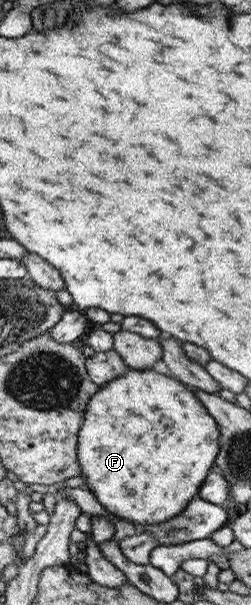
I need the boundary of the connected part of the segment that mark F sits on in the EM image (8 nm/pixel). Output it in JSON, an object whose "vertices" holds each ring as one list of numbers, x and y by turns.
{"vertices":[[161,366,138,370,137,368,129,369,123,372,121,376,111,380,108,384,101,387,95,399,91,400,91,407,87,407,87,423,83,423,83,435,78,435,79,459,83,459,83,474,87,480,89,490,97,496,99,503,103,504,107,512,127,521,141,525,159,524,159,522,169,522,178,517,187,505,190,505,191,498,198,495,203,482,206,482,207,475,216,463,215,457,218,457,221,449,221,429,218,423,209,412,206,411,202,400,198,398,193,390,189,391,183,382,180,382,173,375,165,371]]}

